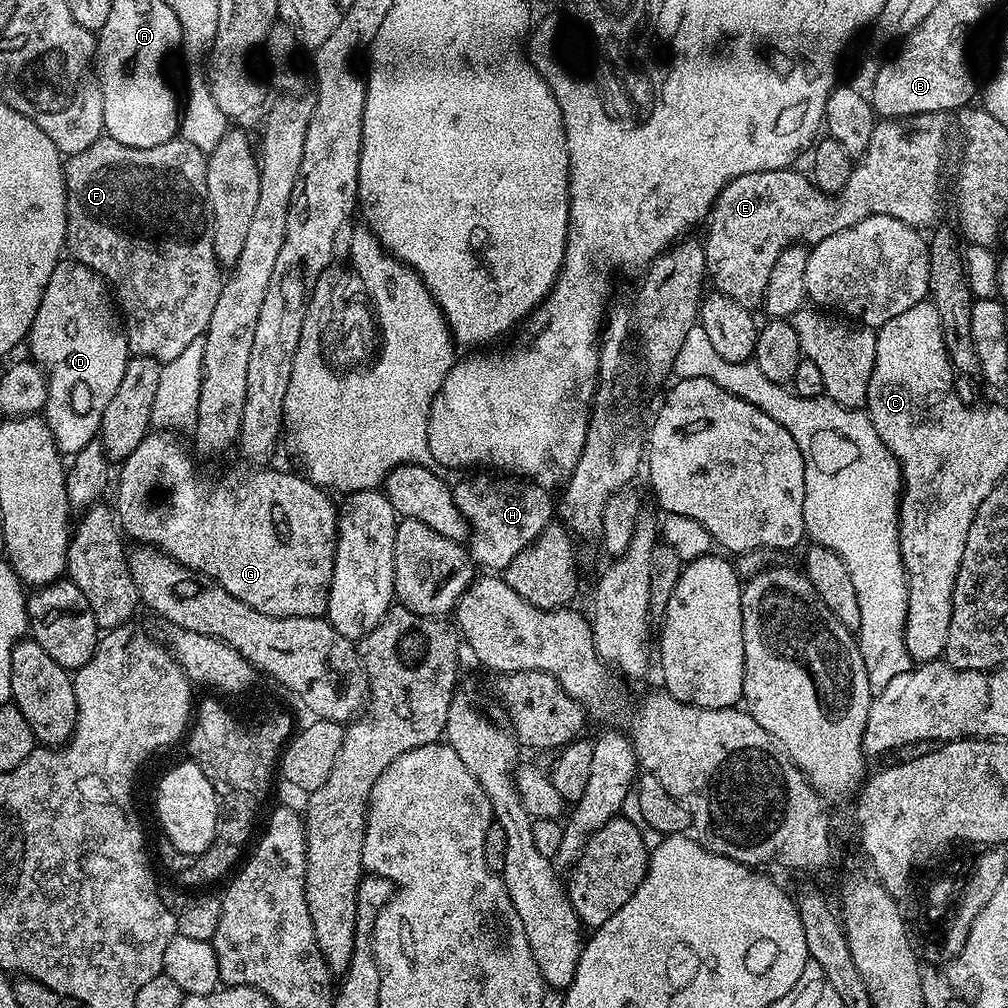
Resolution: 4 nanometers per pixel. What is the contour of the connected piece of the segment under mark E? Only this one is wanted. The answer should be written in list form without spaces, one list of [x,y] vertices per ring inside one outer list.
[[[935,115],[930,116],[913,116],[907,122],[903,119],[885,120],[881,119],[877,123],[874,134],[870,138],[870,146],[866,146],[862,162],[857,163],[852,169],[850,178],[846,182],[846,186],[837,192],[824,192],[821,188],[816,187],[807,175],[804,176],[800,172],[792,172],[791,167],[779,168],[778,170],[762,170],[761,172],[751,172],[750,174],[742,174],[738,178],[731,180],[718,194],[718,198],[712,204],[710,219],[707,221],[708,237],[703,237],[702,243],[705,252],[705,266],[707,268],[707,279],[712,282],[711,287],[715,291],[721,292],[726,298],[733,299],[744,308],[753,310],[759,309],[764,303],[764,295],[766,294],[766,282],[770,282],[770,270],[774,270],[774,262],[778,262],[778,258],[782,254],[784,248],[789,247],[793,242],[812,242],[819,241],[824,238],[836,234],[838,231],[846,230],[847,227],[854,226],[855,223],[862,222],[864,218],[870,215],[886,214],[892,218],[896,218],[917,230],[924,230],[927,224],[935,225],[936,219],[940,216],[940,199],[944,196],[944,155],[948,152],[948,124],[944,118],[937,118]]]

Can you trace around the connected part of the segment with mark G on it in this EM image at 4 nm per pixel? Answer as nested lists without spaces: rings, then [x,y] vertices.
[[[164,430],[153,431],[150,435],[145,438],[144,441],[138,446],[138,450],[134,450],[134,454],[127,456],[124,461],[119,465],[120,468],[120,485],[116,488],[116,504],[114,503],[114,511],[118,517],[118,523],[125,533],[129,537],[130,535],[144,546],[151,546],[159,548],[161,552],[166,553],[172,560],[177,560],[182,566],[191,568],[193,572],[200,573],[201,576],[207,576],[208,579],[216,581],[216,583],[222,585],[226,591],[230,594],[234,594],[234,598],[238,598],[242,602],[246,602],[246,606],[250,606],[254,610],[258,610],[262,614],[267,616],[324,616],[328,610],[328,595],[330,594],[330,582],[332,581],[332,571],[334,570],[334,554],[336,553],[336,513],[338,511],[337,505],[332,504],[333,497],[329,495],[325,489],[319,488],[317,484],[313,484],[311,480],[305,478],[303,475],[297,474],[295,476],[292,472],[275,472],[274,469],[265,467],[263,470],[252,470],[256,472],[228,472],[225,476],[220,476],[217,480],[211,480],[208,476],[196,476],[196,464],[188,457],[188,452],[175,440],[175,435],[169,434]]]

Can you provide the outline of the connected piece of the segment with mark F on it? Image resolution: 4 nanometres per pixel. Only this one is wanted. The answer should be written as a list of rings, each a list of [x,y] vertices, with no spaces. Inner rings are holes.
[[[106,134],[96,140],[94,146],[86,146],[86,150],[82,150],[64,160],[64,181],[66,182],[66,194],[68,195],[66,198],[67,251],[81,264],[85,264],[90,270],[94,270],[99,276],[103,276],[107,280],[109,289],[114,293],[119,315],[122,317],[124,333],[128,336],[129,353],[132,356],[149,356],[159,360],[161,365],[164,366],[175,362],[179,356],[183,356],[186,346],[190,346],[190,342],[203,337],[210,322],[210,314],[214,314],[214,306],[218,306],[222,268],[216,262],[210,217],[206,207],[208,198],[208,191],[206,190],[207,165],[205,153],[200,152],[190,142],[181,138],[173,138],[162,142],[162,146],[131,148],[130,146],[122,146],[122,142],[118,142]]]

